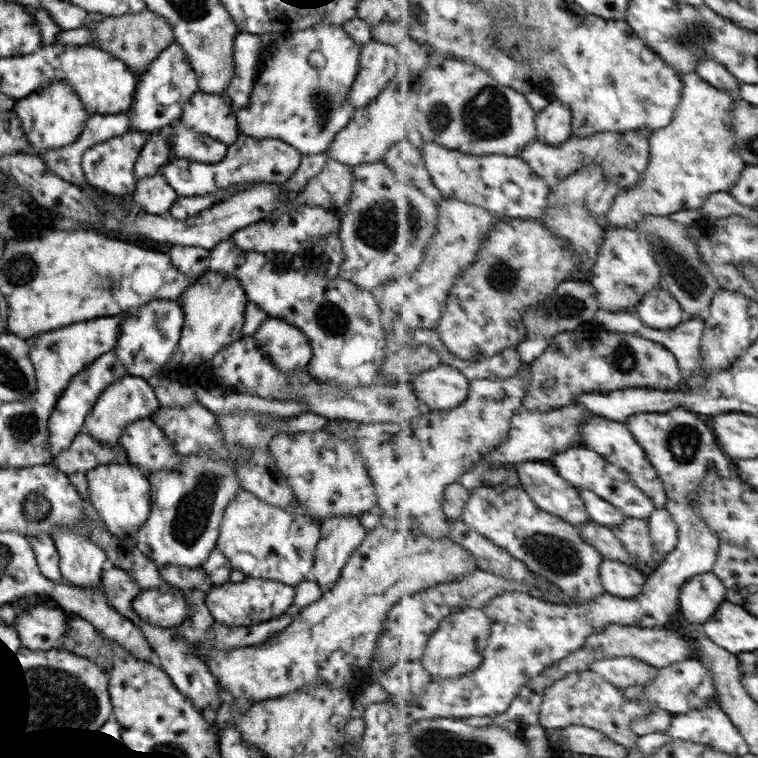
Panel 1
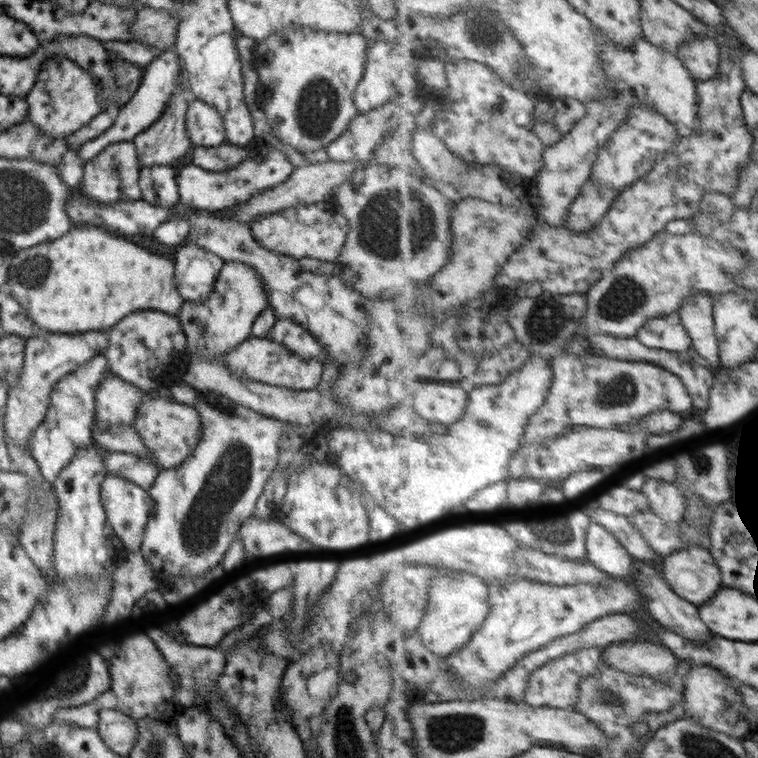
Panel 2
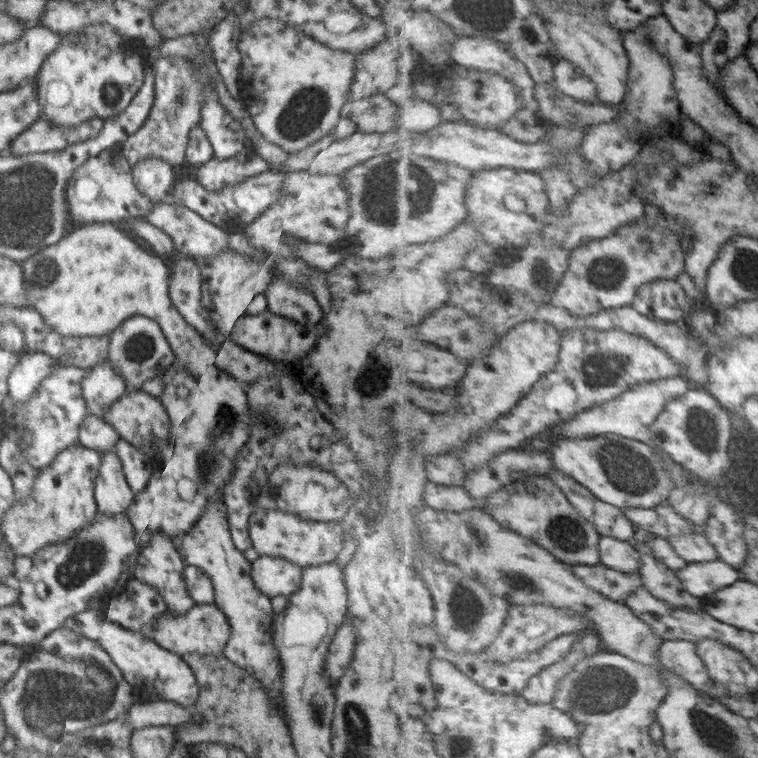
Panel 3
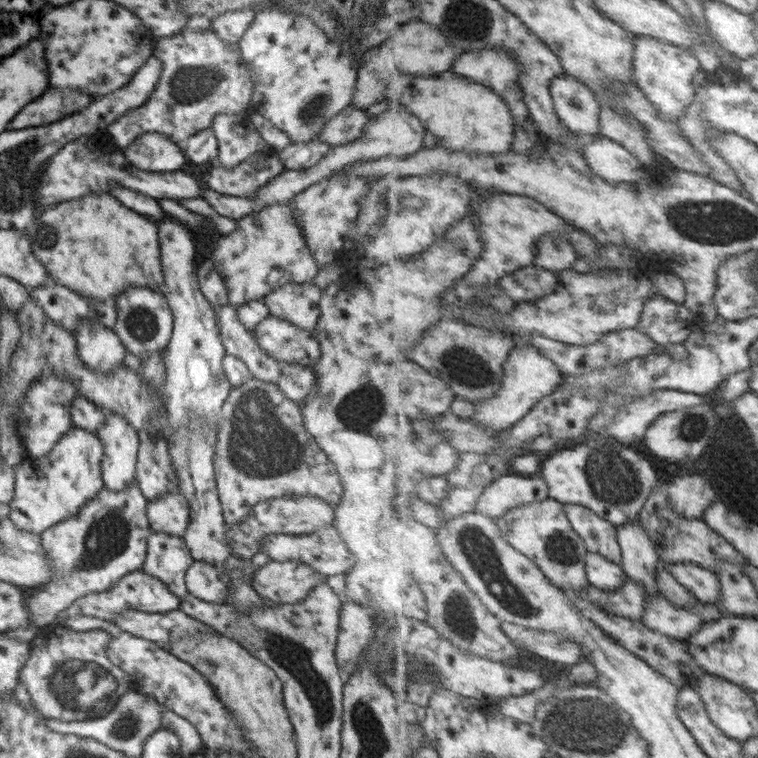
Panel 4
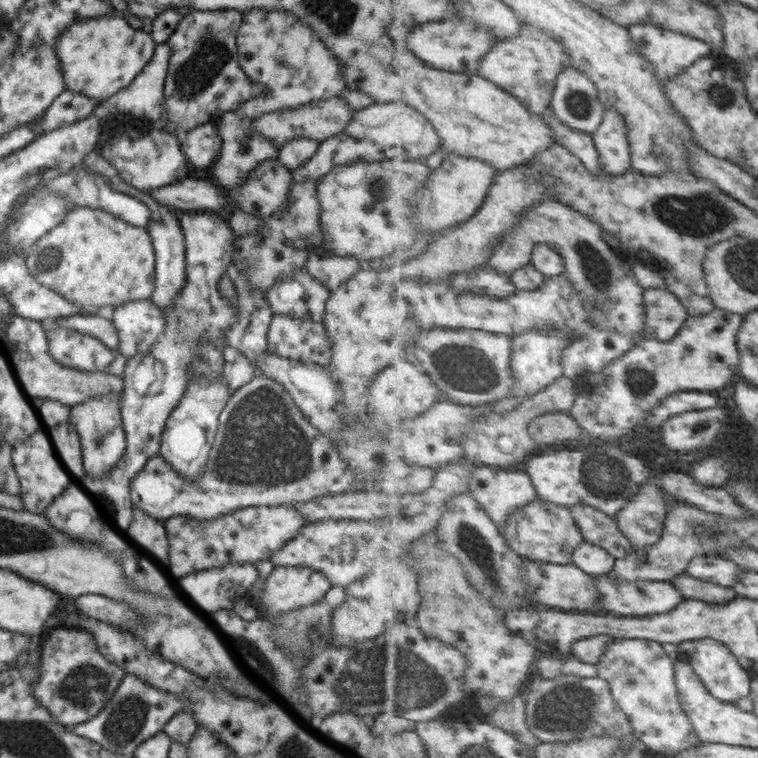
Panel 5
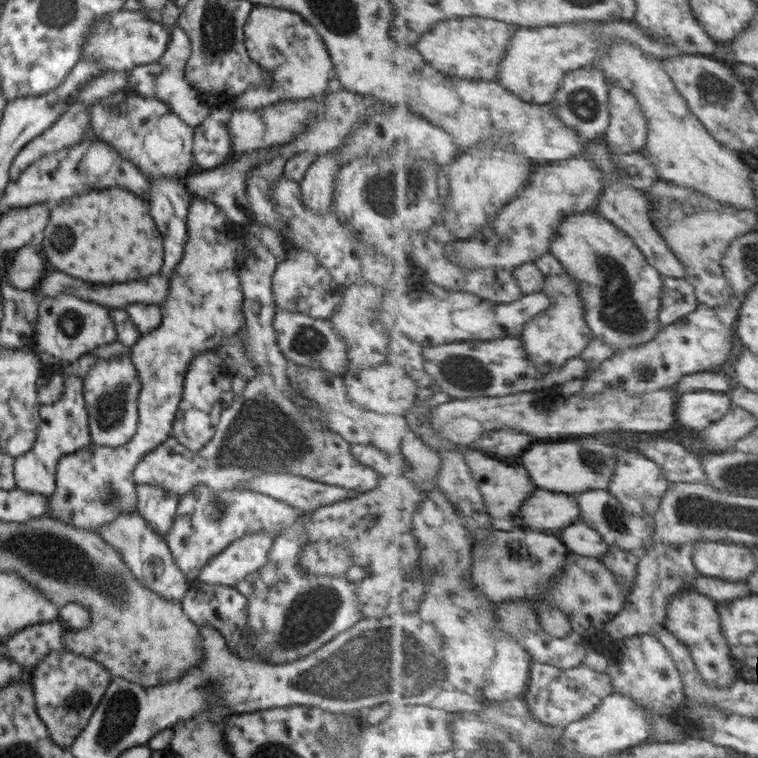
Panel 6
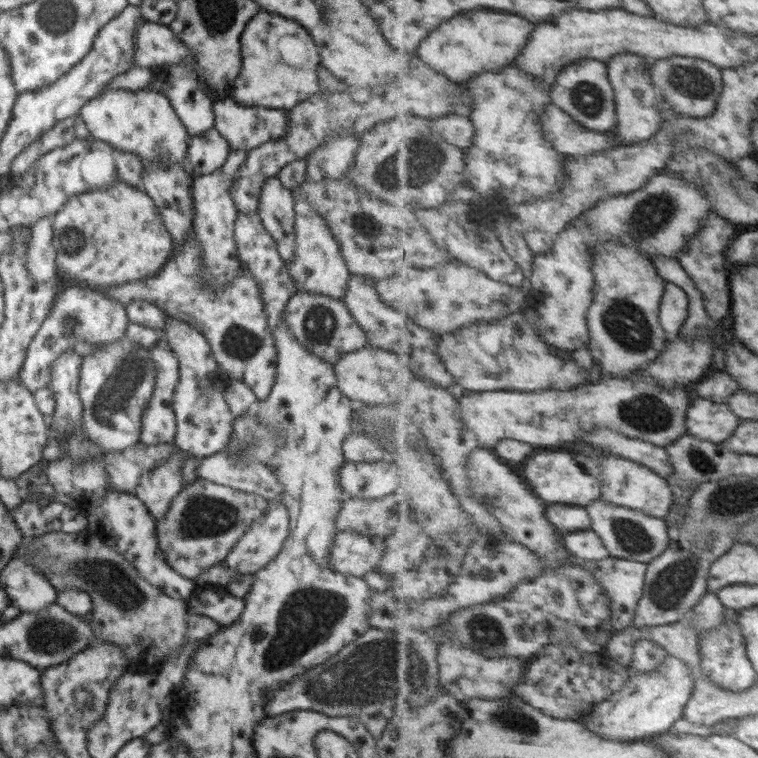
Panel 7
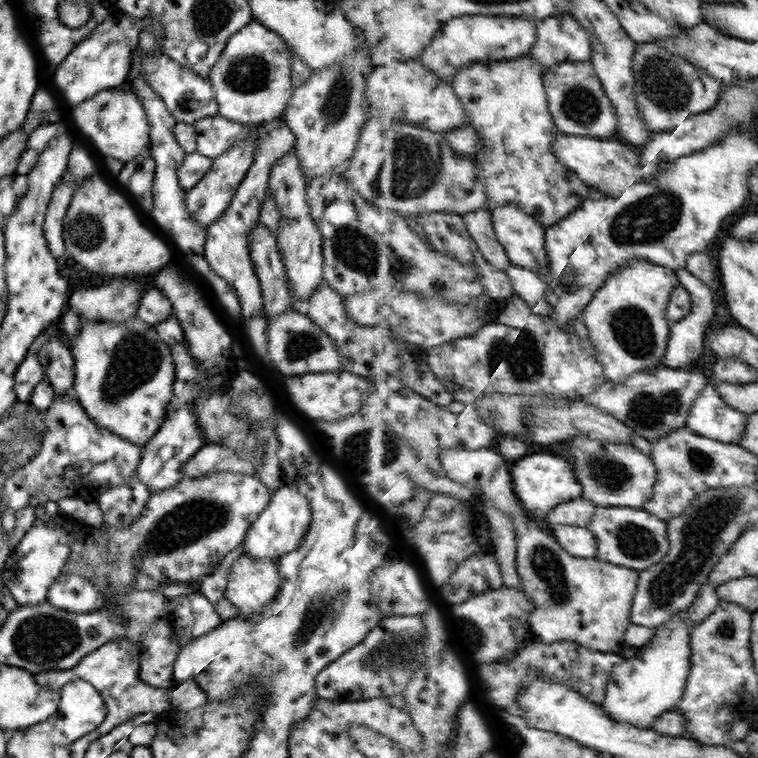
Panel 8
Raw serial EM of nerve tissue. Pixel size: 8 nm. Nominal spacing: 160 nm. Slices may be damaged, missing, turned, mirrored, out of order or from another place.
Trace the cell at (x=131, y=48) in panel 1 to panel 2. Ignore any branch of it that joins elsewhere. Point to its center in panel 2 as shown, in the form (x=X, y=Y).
(x=154, y=29)

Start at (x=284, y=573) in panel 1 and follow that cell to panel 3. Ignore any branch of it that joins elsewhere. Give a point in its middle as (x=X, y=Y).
(x=275, y=534)

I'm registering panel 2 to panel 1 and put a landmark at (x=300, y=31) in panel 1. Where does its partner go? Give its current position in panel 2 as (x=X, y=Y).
(x=301, y=35)

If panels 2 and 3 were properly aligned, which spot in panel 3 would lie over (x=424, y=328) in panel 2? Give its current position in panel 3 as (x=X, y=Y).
(x=423, y=298)

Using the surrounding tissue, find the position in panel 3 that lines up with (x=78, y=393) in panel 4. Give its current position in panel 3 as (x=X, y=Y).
(x=73, y=408)

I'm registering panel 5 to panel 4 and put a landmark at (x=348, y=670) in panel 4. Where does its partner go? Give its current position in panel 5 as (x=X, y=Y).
(x=332, y=684)

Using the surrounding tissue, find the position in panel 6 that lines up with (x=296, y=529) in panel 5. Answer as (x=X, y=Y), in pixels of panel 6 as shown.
(x=302, y=515)

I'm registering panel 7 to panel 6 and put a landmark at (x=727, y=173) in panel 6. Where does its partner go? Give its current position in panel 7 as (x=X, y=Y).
(x=723, y=174)

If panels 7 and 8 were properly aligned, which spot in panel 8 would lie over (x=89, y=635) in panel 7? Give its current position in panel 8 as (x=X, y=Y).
(x=87, y=639)

